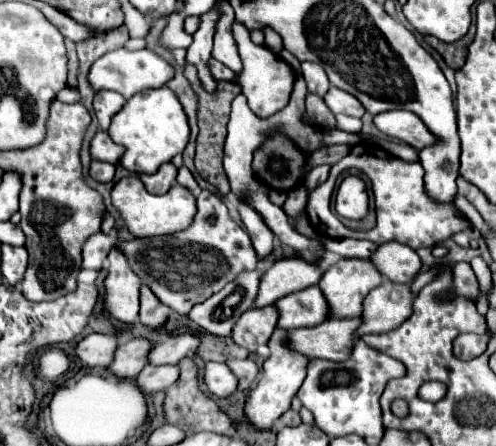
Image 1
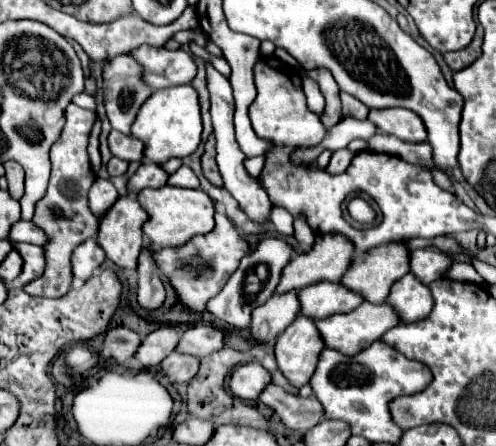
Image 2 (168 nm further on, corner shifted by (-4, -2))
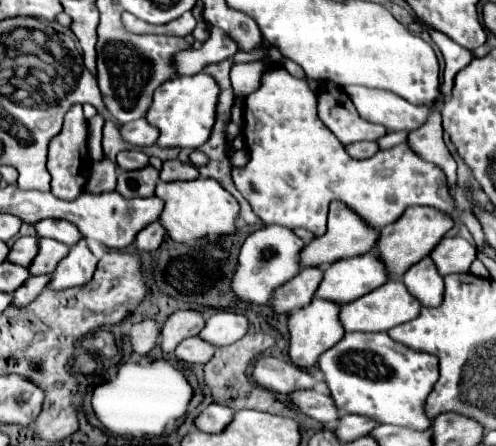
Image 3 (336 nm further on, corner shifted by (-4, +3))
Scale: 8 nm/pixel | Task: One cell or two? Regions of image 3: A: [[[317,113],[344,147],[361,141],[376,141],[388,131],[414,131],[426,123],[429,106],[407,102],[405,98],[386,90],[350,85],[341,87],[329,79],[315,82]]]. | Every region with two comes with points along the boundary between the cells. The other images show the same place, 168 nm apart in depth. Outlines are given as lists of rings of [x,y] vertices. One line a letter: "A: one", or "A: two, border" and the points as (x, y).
A: two, border (345, 87), (344, 91), (362, 117), (367, 121), (384, 125), (389, 130)

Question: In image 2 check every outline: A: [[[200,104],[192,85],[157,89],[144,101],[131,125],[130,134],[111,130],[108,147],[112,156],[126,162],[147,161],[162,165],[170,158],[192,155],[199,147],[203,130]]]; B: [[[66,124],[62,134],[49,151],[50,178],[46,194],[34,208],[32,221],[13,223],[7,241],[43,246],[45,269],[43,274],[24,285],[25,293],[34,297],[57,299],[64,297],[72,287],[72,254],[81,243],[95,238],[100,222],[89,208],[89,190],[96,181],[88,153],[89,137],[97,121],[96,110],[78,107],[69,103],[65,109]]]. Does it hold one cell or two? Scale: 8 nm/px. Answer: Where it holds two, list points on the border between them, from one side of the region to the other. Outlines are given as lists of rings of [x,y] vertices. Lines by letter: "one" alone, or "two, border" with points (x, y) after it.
A: two, border (128, 134), (134, 136), (142, 143), (142, 153), (145, 160)
B: two, border (32, 220), (46, 236), (43, 246)

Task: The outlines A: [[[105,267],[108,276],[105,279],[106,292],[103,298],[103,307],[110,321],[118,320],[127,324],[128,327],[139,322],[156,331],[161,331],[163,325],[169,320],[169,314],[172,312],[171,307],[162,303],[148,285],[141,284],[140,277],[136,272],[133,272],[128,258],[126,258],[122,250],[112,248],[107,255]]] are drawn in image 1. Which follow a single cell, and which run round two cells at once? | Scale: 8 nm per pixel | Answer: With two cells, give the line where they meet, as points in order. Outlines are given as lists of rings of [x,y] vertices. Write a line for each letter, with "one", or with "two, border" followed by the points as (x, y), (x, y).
A: two, border (141, 284), (138, 296), (139, 321)

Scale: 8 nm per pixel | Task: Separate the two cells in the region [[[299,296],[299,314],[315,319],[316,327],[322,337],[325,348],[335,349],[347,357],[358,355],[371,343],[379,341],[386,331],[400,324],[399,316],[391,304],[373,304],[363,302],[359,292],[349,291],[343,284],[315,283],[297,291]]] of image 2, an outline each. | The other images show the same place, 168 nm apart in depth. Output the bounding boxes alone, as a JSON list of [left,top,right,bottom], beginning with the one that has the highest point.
[[297,283,363,320],[315,302,400,357]]

